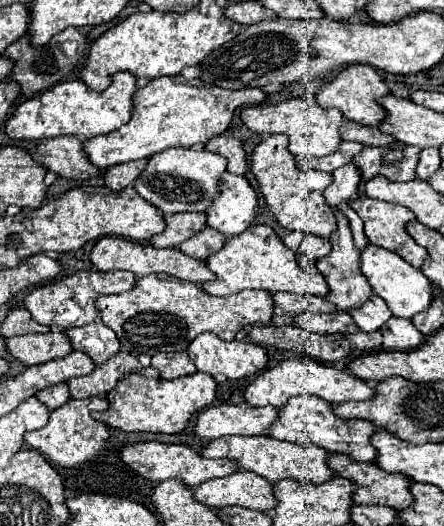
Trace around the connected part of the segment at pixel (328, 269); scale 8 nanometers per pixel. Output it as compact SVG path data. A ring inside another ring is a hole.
M332 207L332 211L334 211L334 215L338 219L338 227L330 235L332 251L330 251L330 255L318 259L316 261L316 267L318 267L318 271L322 273L322 277L326 279L328 287L330 287L330 293L326 295L326 299L332 301L340 311L346 311L346 309L350 309L350 305L362 305L362 301L366 301L366 297L370 297L370 285L366 285L366 277L362 277L362 273L358 271L360 251L354 245L348 219L338 209Z

